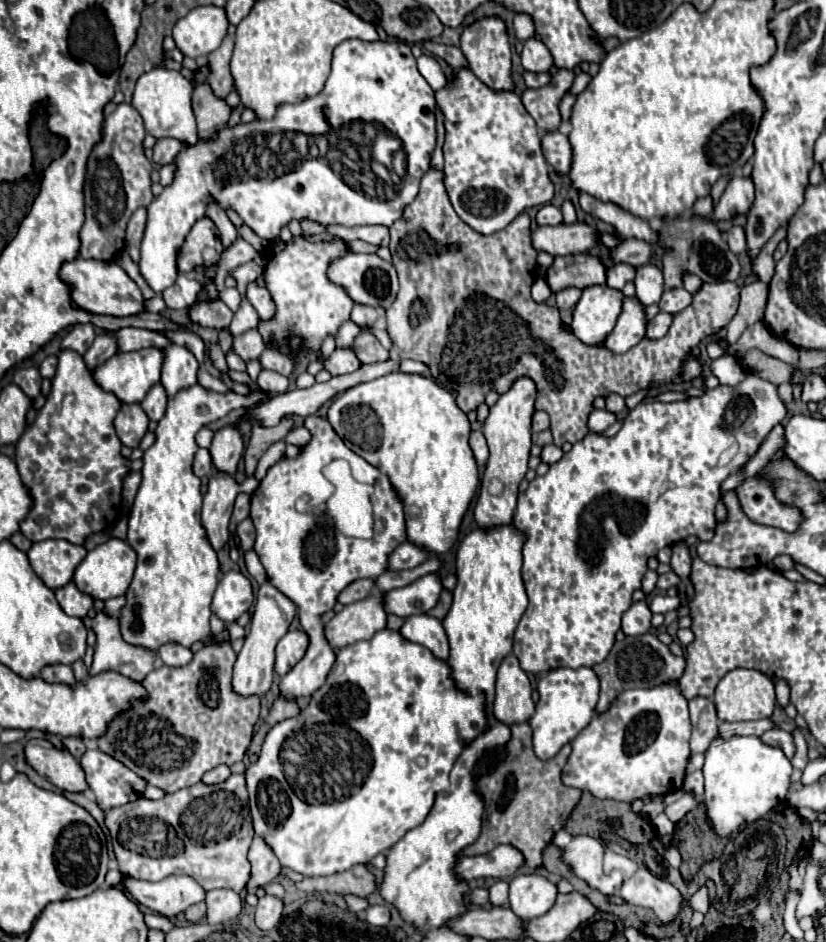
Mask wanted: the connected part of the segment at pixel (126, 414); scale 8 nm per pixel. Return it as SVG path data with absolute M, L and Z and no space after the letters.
M121 404L117 416L115 416L115 432L121 444L129 448L137 448L141 438L147 432L149 418L141 410L139 404Z

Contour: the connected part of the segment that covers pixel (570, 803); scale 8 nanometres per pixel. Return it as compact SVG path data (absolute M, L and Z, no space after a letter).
M529 722L513 724L511 734L513 738L507 742L505 760L477 782L477 794L485 802L483 830L471 846L461 850L461 856L487 854L499 844L511 844L523 854L525 866L535 870L541 866L545 846L551 842L553 834L565 826L569 814L579 804L581 790L569 788L561 782L561 770L571 754L569 744L565 744L557 756L545 762L533 752Z

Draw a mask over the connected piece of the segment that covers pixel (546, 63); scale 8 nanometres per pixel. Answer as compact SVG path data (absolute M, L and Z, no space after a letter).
M529 38L521 52L521 64L527 72L549 72L553 56L539 38Z

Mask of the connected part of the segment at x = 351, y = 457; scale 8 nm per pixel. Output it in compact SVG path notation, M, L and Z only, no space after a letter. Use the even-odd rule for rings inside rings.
M309 416L305 420L305 428L309 428L313 436L311 442L301 448L297 458L281 458L275 466L271 466L267 476L251 494L251 520L255 524L257 535L253 549L267 570L269 582L287 598L291 598L299 608L301 626L309 636L309 648L305 656L281 678L281 694L285 694L287 698L309 696L319 690L325 684L331 666L335 664L335 650L325 638L321 616L335 606L339 592L359 578L381 576L389 568L389 556L393 554L393 550L407 540L403 500L399 498L399 492L393 488L389 478L375 466L365 462L361 456L351 452L341 442L341 438L333 434L333 428L325 418ZM337 458L345 458L349 464L363 464L363 478L367 480L367 484L375 486L375 526L371 540L339 536L333 528L325 528L323 522L313 520L311 516L301 518L295 510L295 502L301 496L307 496L311 508L325 504L333 496L335 486L323 476L321 470Z

